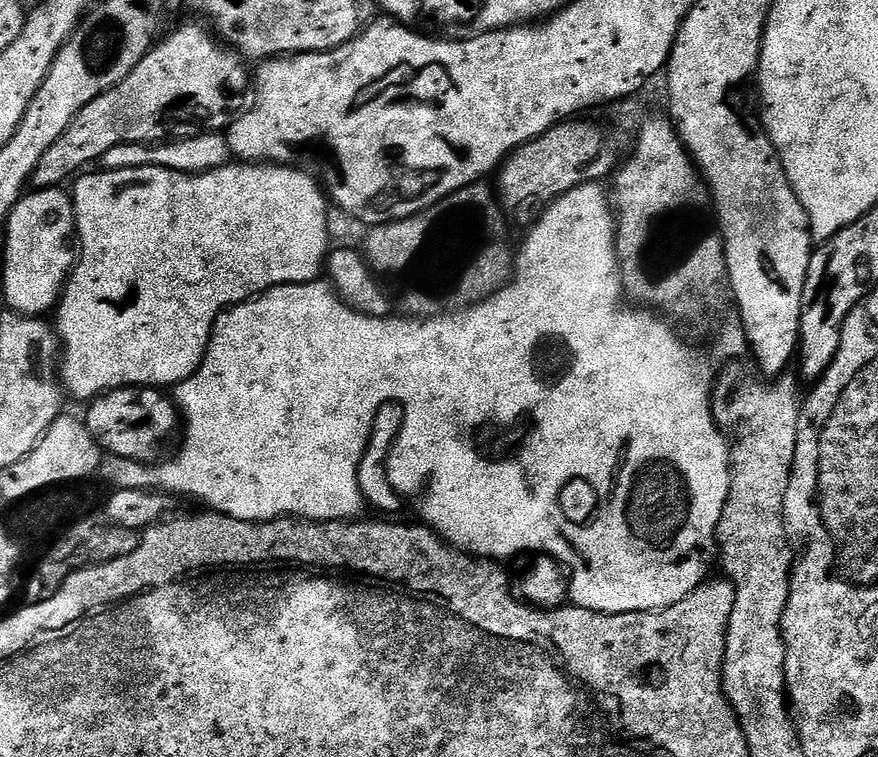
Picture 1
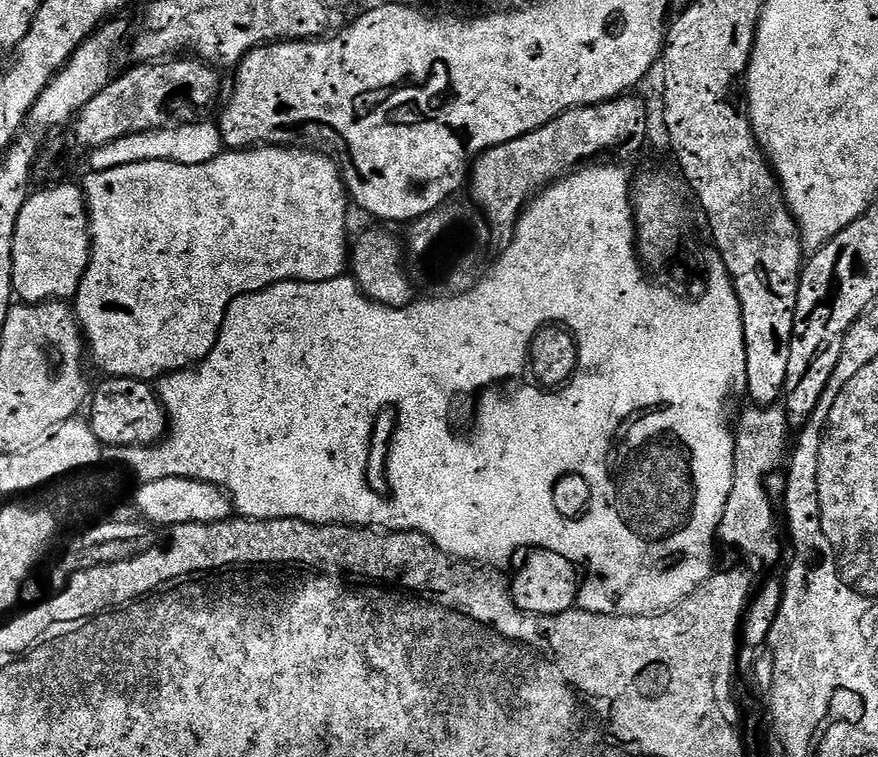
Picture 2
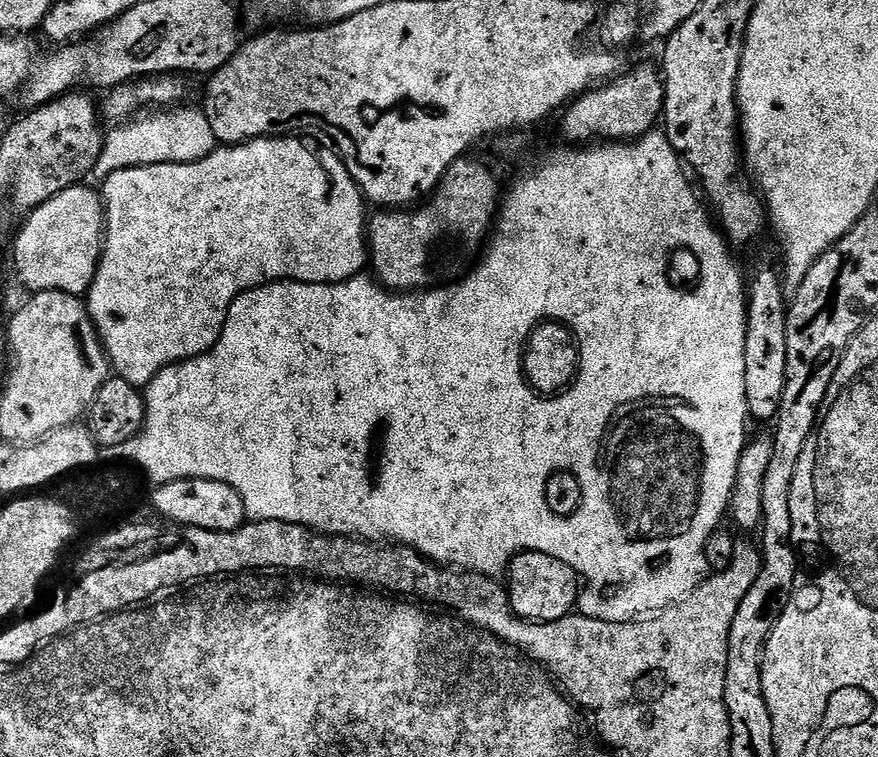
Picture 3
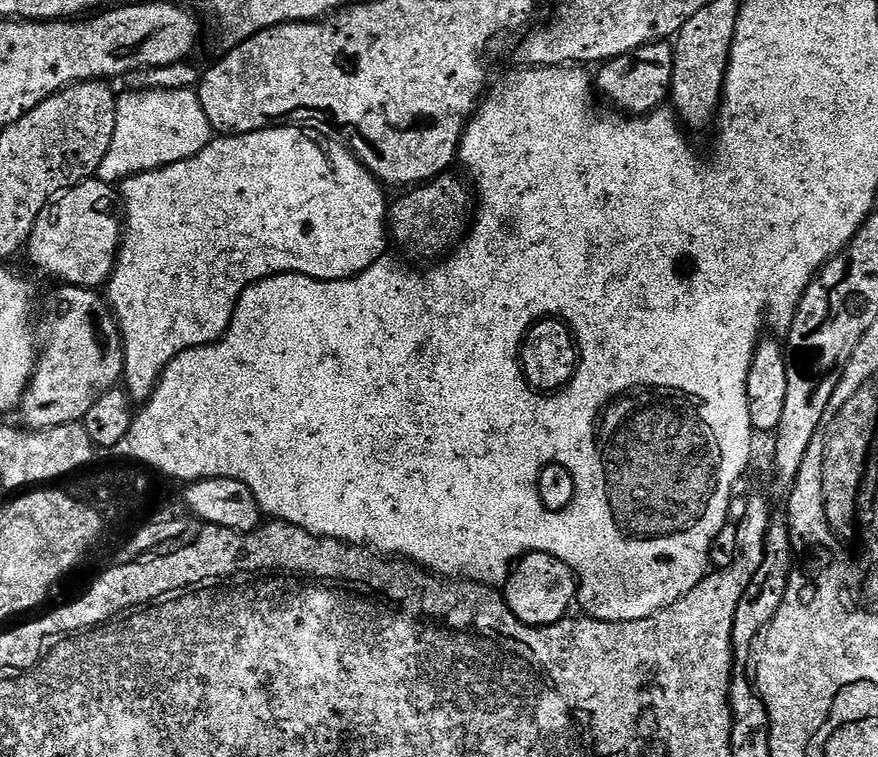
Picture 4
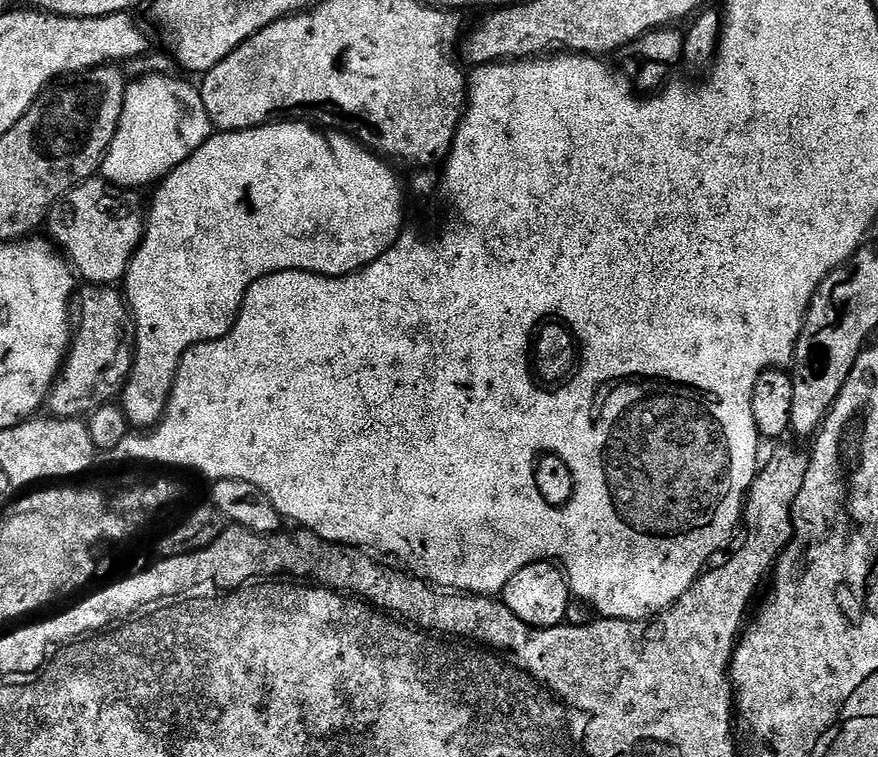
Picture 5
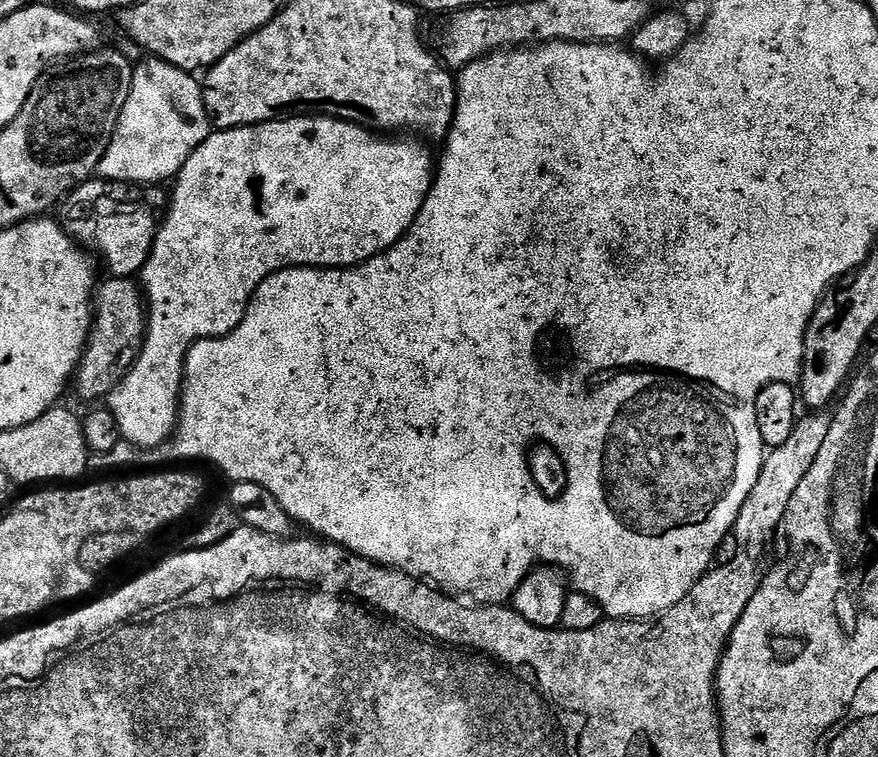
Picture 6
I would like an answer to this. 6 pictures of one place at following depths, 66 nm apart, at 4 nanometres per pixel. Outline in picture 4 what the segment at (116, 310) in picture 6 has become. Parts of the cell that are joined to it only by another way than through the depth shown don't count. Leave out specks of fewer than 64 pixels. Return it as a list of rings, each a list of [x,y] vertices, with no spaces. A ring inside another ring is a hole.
[[[73,284],[57,287],[57,292],[48,296],[44,304],[44,321],[39,321],[38,336],[42,347],[38,352],[36,369],[32,372],[32,380],[18,405],[19,423],[25,429],[37,432],[54,426],[78,424],[98,402],[102,394],[117,387],[124,374],[124,349],[120,342],[120,329],[99,291],[90,288],[79,288]]]

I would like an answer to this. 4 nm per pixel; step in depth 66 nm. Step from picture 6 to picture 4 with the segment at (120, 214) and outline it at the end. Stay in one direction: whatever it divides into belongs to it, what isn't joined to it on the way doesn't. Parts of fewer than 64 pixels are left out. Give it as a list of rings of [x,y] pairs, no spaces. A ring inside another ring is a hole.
[[[93,178],[61,192],[47,204],[42,214],[38,214],[36,231],[30,234],[26,253],[28,252],[30,263],[37,264],[46,275],[60,280],[56,282],[61,285],[73,284],[79,288],[100,290],[111,279],[112,267],[116,264],[116,253],[120,251],[121,235],[122,220],[118,215],[117,189],[105,180]]]

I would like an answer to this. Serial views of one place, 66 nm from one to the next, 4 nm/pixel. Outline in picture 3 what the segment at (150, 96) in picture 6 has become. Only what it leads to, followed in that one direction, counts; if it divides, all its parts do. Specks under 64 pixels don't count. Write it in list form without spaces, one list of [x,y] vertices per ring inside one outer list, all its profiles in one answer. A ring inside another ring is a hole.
[[[172,106],[167,110],[156,110],[151,114],[140,114],[122,124],[113,127],[105,135],[104,148],[91,175],[103,182],[110,174],[127,168],[141,168],[147,164],[185,164],[198,162],[216,151],[218,142],[214,138],[214,130],[210,130],[210,122],[199,107],[184,108]]]

